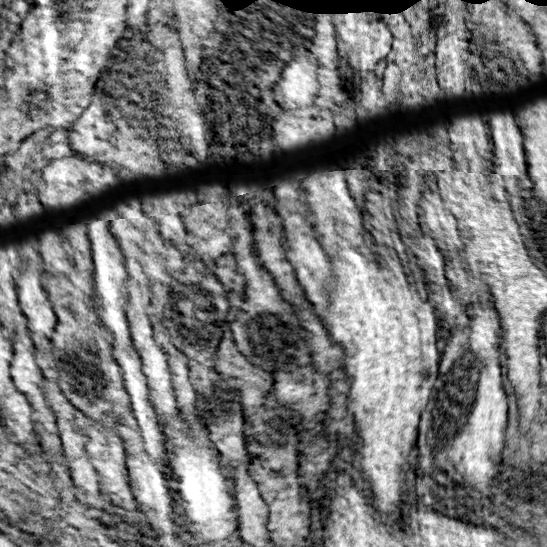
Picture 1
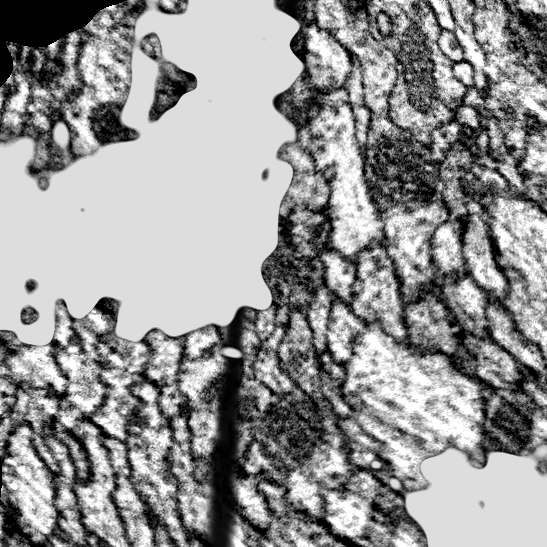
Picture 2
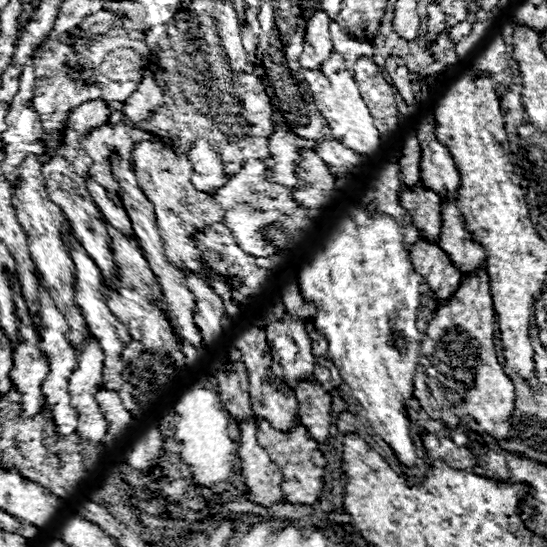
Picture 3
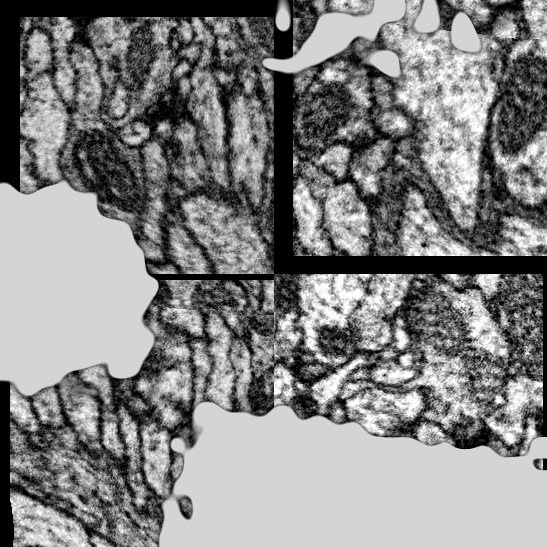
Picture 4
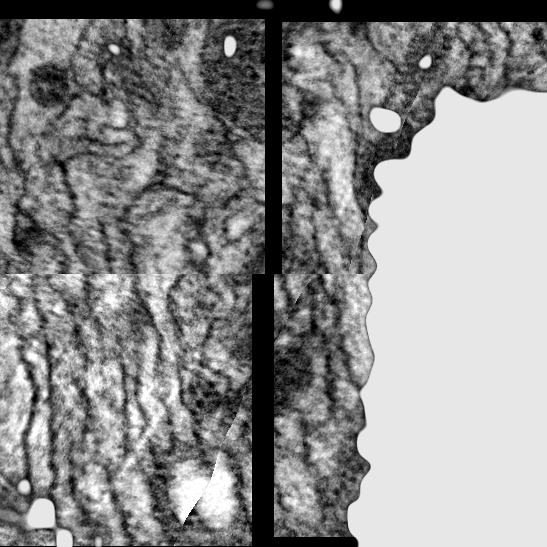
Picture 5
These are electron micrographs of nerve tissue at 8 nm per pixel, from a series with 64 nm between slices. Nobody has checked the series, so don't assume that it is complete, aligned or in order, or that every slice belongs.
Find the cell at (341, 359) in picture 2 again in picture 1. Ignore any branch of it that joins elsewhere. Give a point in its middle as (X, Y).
(313, 265)

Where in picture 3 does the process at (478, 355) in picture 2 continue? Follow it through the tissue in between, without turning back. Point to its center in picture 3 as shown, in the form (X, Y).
(428, 258)

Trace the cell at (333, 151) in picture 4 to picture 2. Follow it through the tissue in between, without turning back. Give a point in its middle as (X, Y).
(303, 496)

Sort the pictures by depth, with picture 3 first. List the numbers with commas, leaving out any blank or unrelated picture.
3, 1, 4, 5, 2

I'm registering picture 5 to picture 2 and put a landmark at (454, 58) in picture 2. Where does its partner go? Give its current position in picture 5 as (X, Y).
(474, 47)

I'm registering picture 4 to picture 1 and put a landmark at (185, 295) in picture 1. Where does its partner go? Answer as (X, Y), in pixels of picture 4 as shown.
(212, 292)

